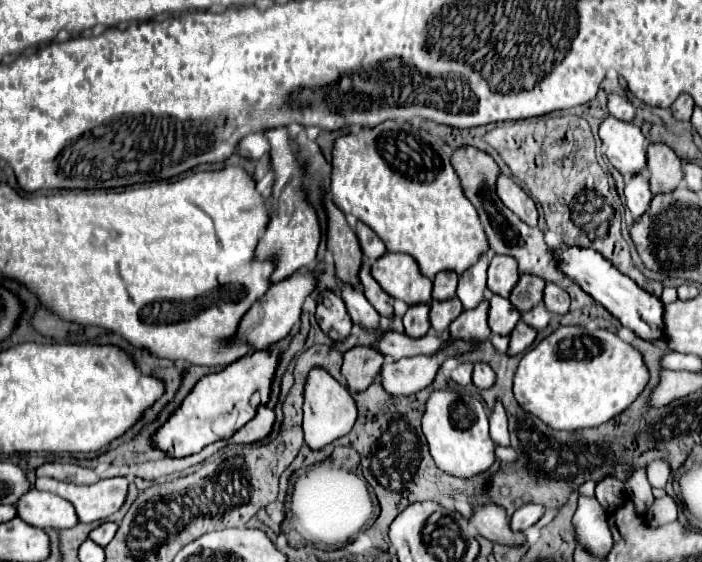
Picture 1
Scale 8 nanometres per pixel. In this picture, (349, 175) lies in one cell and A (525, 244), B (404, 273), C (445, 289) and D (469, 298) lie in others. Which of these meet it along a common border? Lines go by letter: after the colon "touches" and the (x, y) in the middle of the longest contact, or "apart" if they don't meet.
A: touches (468, 199)
B: touches (418, 266)
C: touches (446, 269)
D: touches (473, 263)

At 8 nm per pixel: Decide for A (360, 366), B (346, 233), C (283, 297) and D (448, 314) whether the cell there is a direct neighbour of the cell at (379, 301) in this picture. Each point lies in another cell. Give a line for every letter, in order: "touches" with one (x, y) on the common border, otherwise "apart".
A: apart
B: touches (358, 272)
C: apart
D: apart

